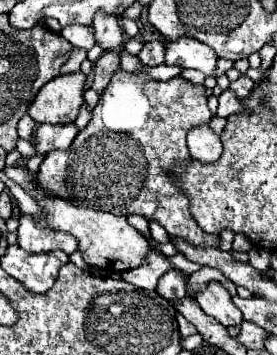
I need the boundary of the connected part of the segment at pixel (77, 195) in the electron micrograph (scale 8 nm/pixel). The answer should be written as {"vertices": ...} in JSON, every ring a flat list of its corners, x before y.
{"vertices":[[119,69,105,91,99,95,99,103,93,109,93,119,85,129,81,129,67,151,51,151,45,155,39,171,39,185,47,189,47,193,55,193,55,197,67,197,67,201,75,201,75,205,87,205,89,209,103,209,115,215,141,215,145,219,157,221,167,229,171,237,183,237,191,245,207,245,219,247,221,237,213,233,205,233,189,211,189,199,179,189,179,181,173,175,173,167,179,163,187,163,191,159,187,151,185,137,193,127,207,125,211,121,211,111,207,109,205,87,193,85,183,77,173,77,165,83,155,81,143,73,127,73]]}

